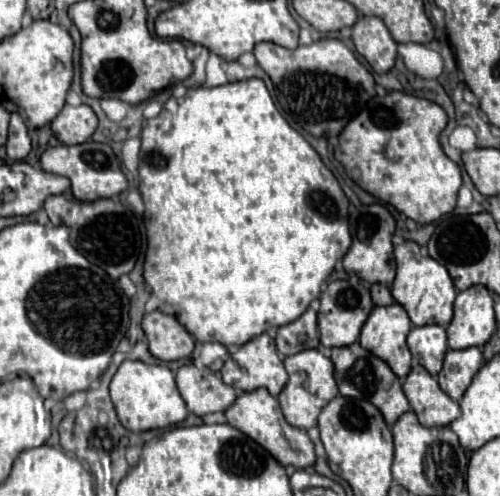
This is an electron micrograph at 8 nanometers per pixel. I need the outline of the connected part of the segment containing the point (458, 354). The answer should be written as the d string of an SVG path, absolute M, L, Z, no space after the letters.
M466 348L466 350L448 350L444 358L444 368L438 374L440 388L452 398L460 400L466 388L472 382L472 376L480 370L482 364L482 352L478 348Z

